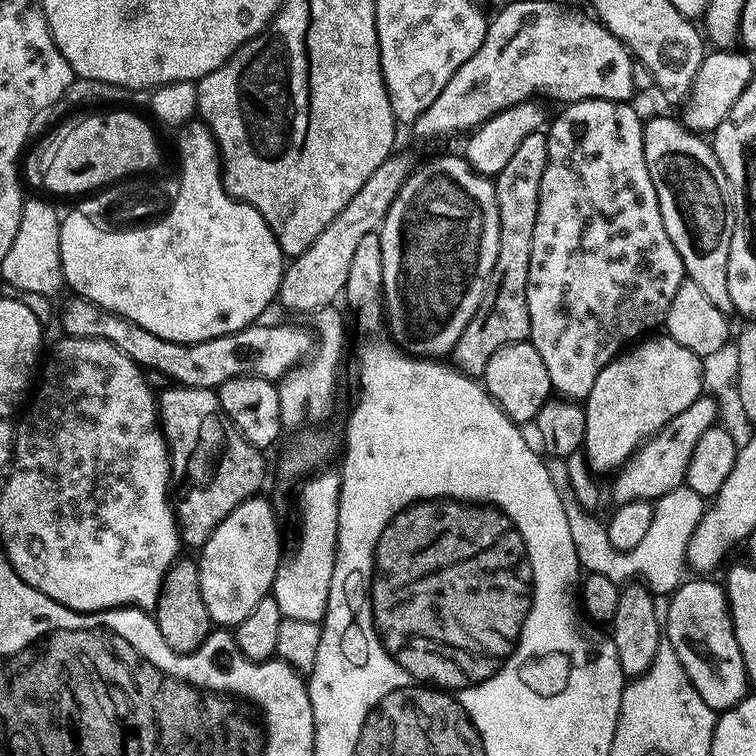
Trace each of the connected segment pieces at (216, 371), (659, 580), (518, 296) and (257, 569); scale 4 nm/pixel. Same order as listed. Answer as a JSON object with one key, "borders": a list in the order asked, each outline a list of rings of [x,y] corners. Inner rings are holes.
{"borders":[[[[69,295],[64,309],[59,309],[58,322],[64,327],[64,336],[78,338],[98,338],[118,346],[135,364],[143,369],[158,370],[169,381],[185,388],[219,389],[222,382],[235,376],[257,376],[273,382],[279,382],[291,368],[295,368],[311,353],[314,347],[314,336],[298,325],[264,324],[257,322],[248,328],[231,332],[218,338],[203,340],[197,344],[179,344],[158,338],[150,330],[131,324],[122,316],[99,308],[85,296]]],[[[553,457],[546,462],[546,466],[547,473],[550,474],[550,480],[554,485],[554,490],[558,492],[558,496],[562,502],[562,510],[565,511],[566,522],[569,523],[570,538],[573,539],[575,553],[578,554],[581,567],[587,573],[603,574],[606,578],[610,578],[619,584],[639,580],[650,592],[658,596],[662,596],[662,594],[665,594],[665,596],[671,595],[680,586],[685,575],[683,572],[686,572],[688,555],[688,544],[684,541],[684,536],[648,536],[646,534],[641,542],[638,542],[634,550],[620,552],[612,547],[607,527],[601,521],[598,523],[596,520],[597,517],[582,508],[580,502],[576,500],[576,494],[574,494],[570,486],[565,459]]],[[[543,131],[531,132],[522,138],[518,150],[510,157],[510,162],[502,166],[502,170],[494,177],[496,197],[498,198],[498,218],[500,219],[500,233],[498,234],[498,258],[494,262],[494,270],[488,276],[488,285],[482,294],[482,302],[478,310],[474,310],[474,318],[462,330],[462,338],[452,347],[450,360],[465,376],[473,378],[483,377],[490,358],[502,350],[507,344],[518,344],[530,337],[530,310],[526,302],[526,286],[530,278],[530,250],[534,246],[534,222],[538,218],[538,198],[540,197],[540,183],[542,174],[546,170],[548,161],[548,137]]],[[[257,494],[242,502],[210,534],[210,538],[198,552],[200,566],[200,581],[202,582],[202,602],[206,602],[206,610],[210,614],[213,625],[223,626],[225,629],[235,629],[241,624],[262,602],[262,598],[272,591],[272,584],[276,581],[276,575],[282,563],[282,551],[280,552],[280,524],[276,521],[276,512],[268,500],[263,500],[263,495]]]]}

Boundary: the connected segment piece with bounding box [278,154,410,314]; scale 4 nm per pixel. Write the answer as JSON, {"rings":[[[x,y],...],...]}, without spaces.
{"rings":[[[393,154],[366,178],[362,190],[346,202],[346,207],[338,213],[338,218],[314,238],[310,250],[306,250],[301,256],[293,256],[287,261],[284,276],[280,280],[280,291],[278,293],[278,304],[289,308],[292,312],[309,312],[315,314],[322,308],[335,305],[344,295],[346,278],[350,278],[350,262],[360,245],[361,239],[366,234],[377,231],[384,223],[386,214],[398,198],[400,188],[410,175],[408,160],[399,154]]]}

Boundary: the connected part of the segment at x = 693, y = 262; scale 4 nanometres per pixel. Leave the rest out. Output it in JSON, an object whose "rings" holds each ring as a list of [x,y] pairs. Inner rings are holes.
{"rings":[[[656,116],[653,120],[650,120],[650,118],[644,120],[644,153],[646,154],[646,166],[650,170],[650,178],[654,182],[654,190],[658,194],[658,206],[662,210],[664,229],[666,234],[670,234],[670,242],[674,242],[674,250],[678,250],[678,254],[682,258],[687,279],[698,282],[698,286],[702,289],[702,294],[706,294],[706,298],[710,298],[710,302],[714,302],[714,306],[725,310],[731,309],[730,289],[726,286],[726,266],[730,258],[730,234],[734,227],[734,221],[737,219],[737,214],[734,207],[732,187],[718,162],[718,158],[714,154],[711,143],[703,135],[694,133],[689,128],[684,127],[677,117],[675,120],[672,116]]]}

